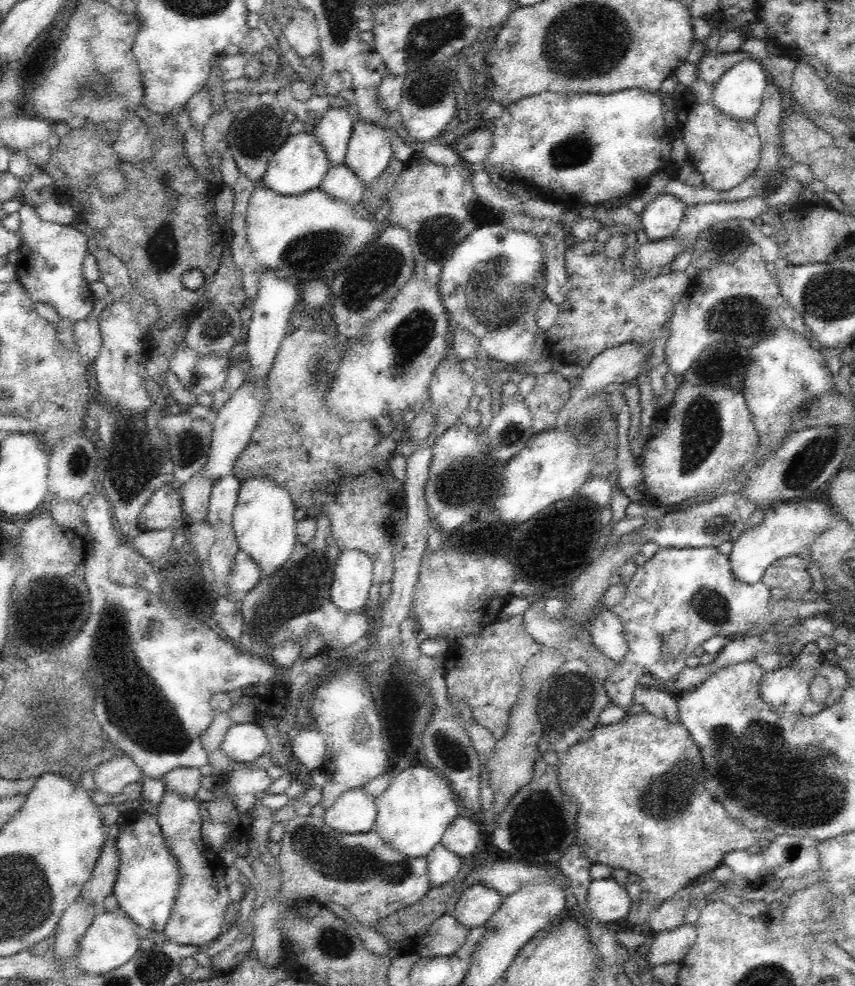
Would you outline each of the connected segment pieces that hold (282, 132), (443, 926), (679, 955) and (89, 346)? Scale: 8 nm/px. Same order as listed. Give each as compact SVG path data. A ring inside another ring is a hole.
M254 102L245 105L235 114L231 127L224 138L224 146L230 150L238 170L245 174L253 183L259 185L268 161L286 143L290 133L290 123L284 120L284 110L274 105L268 106Z
M444 913L430 925L430 930L420 938L416 952L425 958L454 954L464 946L469 928L461 925L453 914Z
M684 923L674 930L659 932L654 935L649 952L643 959L648 961L650 970L660 964L680 964L694 944L696 936L696 925L692 923Z
M95 307L91 318L78 321L72 328L73 344L77 347L79 353L83 354L90 363L95 362L95 358L98 356L102 346L98 314L99 307Z

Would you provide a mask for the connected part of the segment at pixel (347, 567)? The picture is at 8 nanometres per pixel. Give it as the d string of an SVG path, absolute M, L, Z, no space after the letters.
M344 550L335 563L330 596L334 606L344 612L361 611L366 608L368 592L373 584L373 563L363 551Z

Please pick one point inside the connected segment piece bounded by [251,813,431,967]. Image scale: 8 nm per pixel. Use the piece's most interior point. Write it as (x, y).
(371, 880)

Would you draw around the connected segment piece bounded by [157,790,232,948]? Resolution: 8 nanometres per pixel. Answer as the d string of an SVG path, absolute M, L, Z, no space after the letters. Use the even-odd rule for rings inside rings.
M165 790L158 806L157 819L164 841L170 853L174 853L180 867L180 886L178 886L176 902L164 928L166 941L205 948L224 932L223 928L226 924L224 916L232 900L228 895L229 883L224 875L227 869L226 861L202 841L200 799L182 797Z

